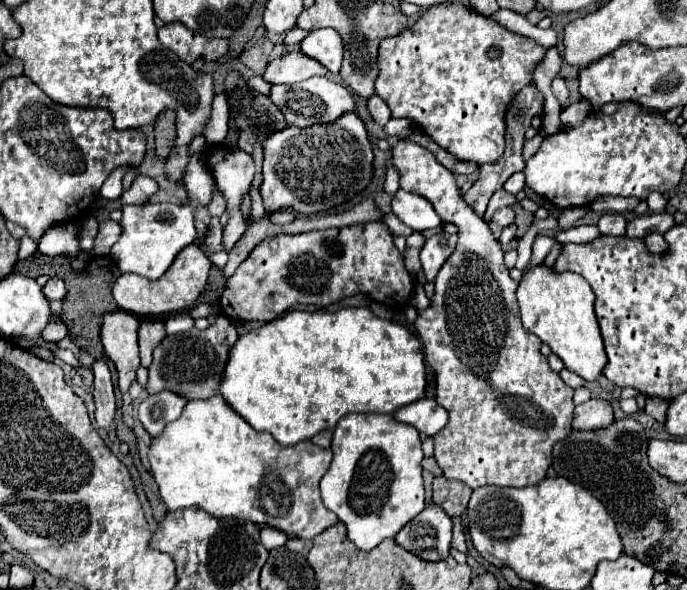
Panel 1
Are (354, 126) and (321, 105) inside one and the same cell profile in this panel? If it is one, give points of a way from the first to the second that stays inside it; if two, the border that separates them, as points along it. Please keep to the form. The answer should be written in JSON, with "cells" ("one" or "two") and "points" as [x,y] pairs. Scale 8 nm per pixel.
{"cells":"two","points":[[290,125],[306,128],[309,126],[313,126],[313,124],[336,122],[339,118],[342,118],[342,115],[356,113]]}

